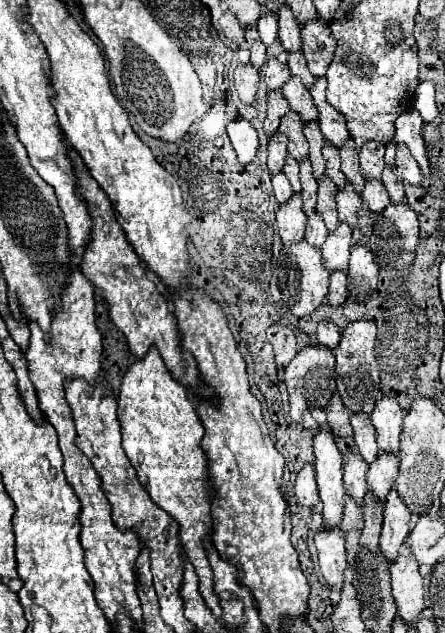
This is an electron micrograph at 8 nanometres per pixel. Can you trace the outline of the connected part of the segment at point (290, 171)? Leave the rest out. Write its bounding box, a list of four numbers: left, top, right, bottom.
[283,156,301,192]

